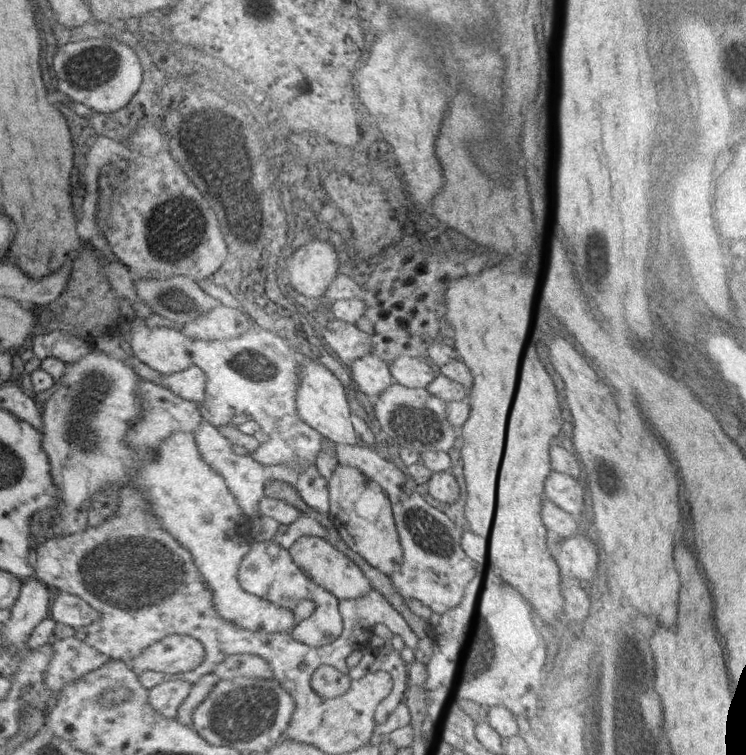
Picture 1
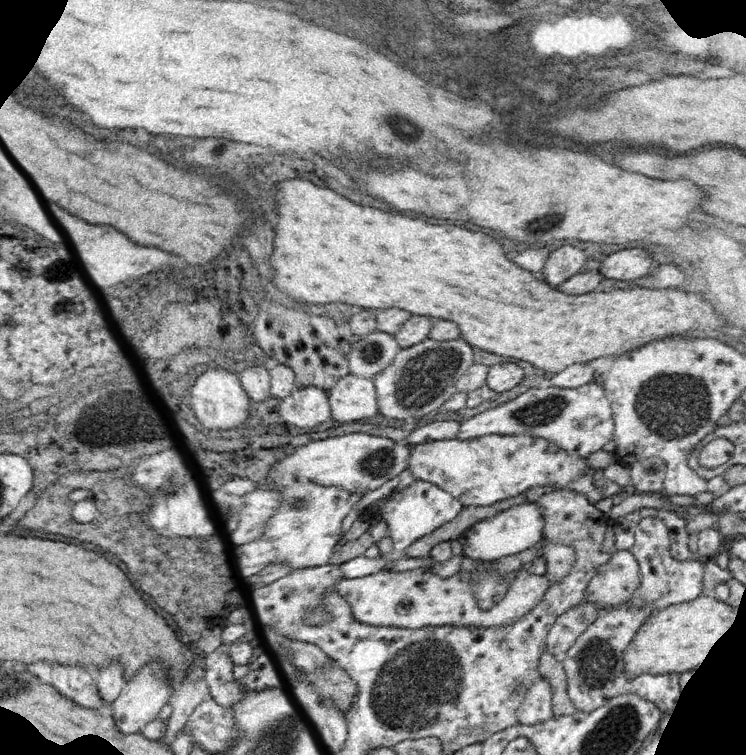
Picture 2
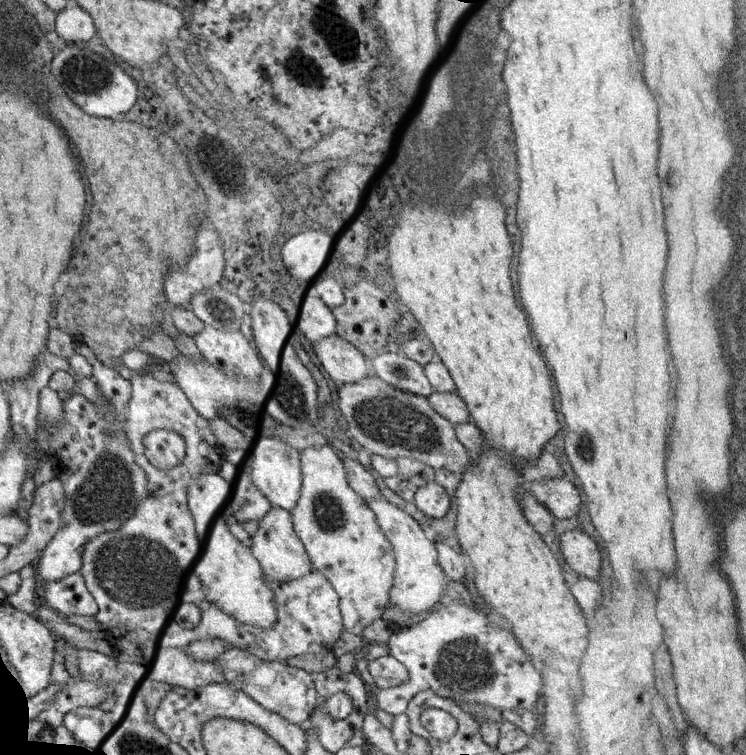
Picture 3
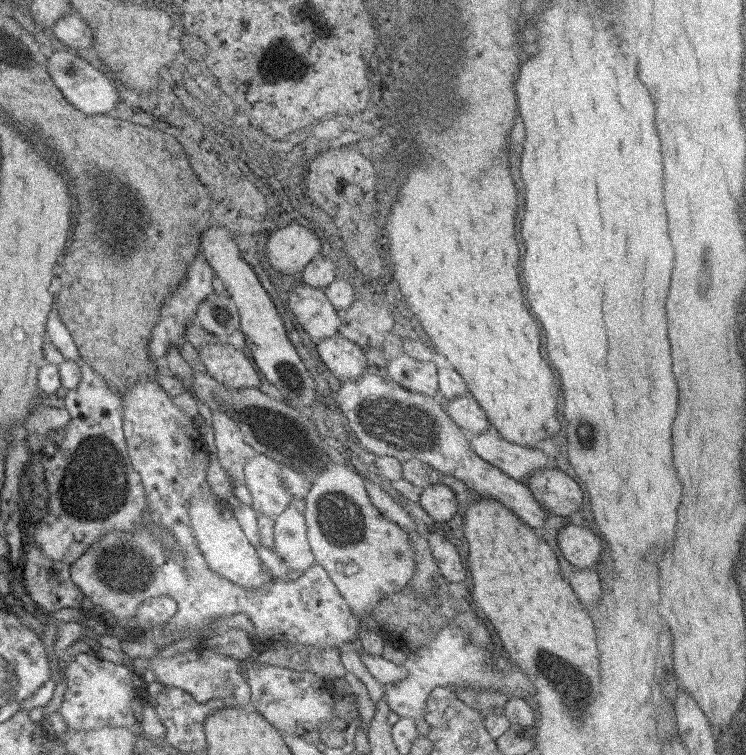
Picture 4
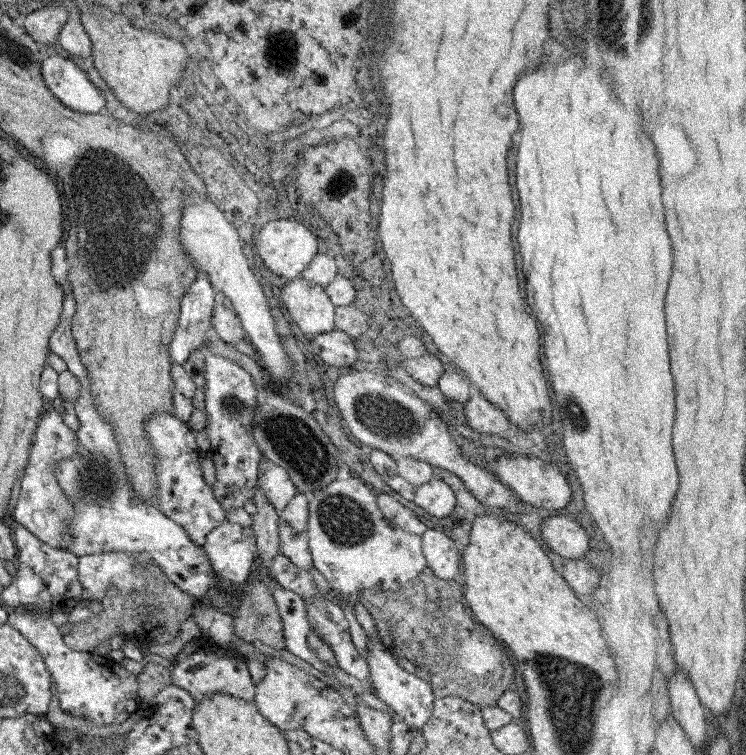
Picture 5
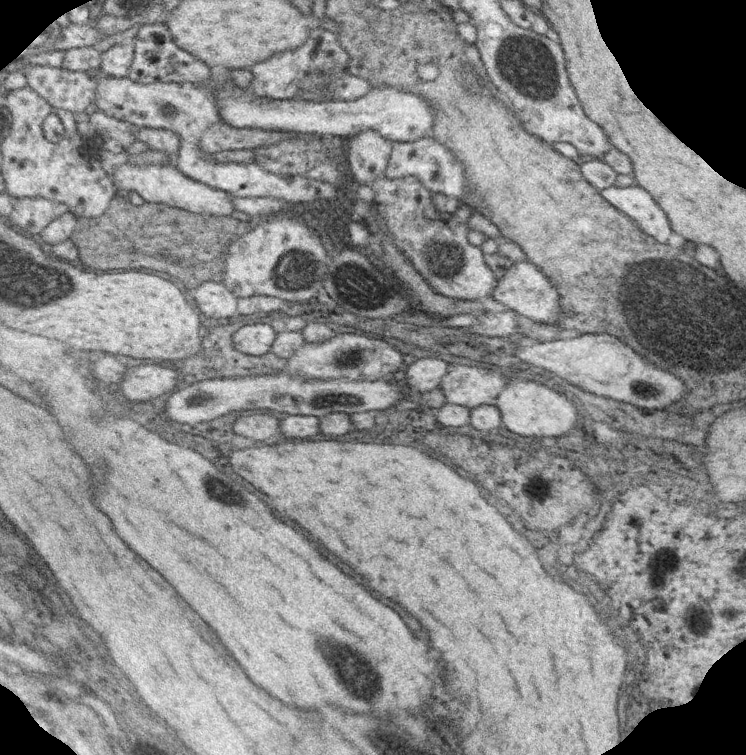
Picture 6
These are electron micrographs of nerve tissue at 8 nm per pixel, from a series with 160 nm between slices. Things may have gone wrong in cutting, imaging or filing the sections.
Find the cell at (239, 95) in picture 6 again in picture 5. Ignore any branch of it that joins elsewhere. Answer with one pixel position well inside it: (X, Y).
(110, 517)

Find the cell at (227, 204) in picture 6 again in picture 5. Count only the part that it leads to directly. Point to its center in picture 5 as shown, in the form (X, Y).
(414, 698)

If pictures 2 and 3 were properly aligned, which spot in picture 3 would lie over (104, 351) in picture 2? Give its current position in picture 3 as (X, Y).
(279, 118)

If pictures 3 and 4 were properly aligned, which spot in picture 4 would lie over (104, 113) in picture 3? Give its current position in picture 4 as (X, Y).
(99, 110)

